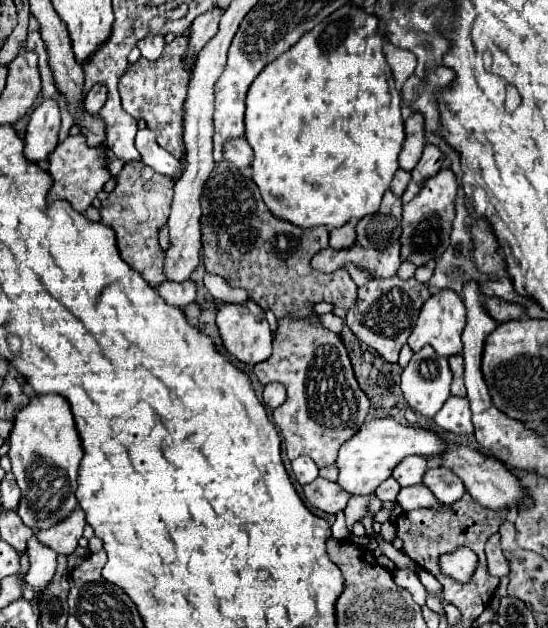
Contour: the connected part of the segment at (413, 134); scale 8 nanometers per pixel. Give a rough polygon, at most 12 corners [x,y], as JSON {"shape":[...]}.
{"shape":[[424,119],[406,121],[406,141],[398,155],[400,169],[412,171],[422,155]]}

